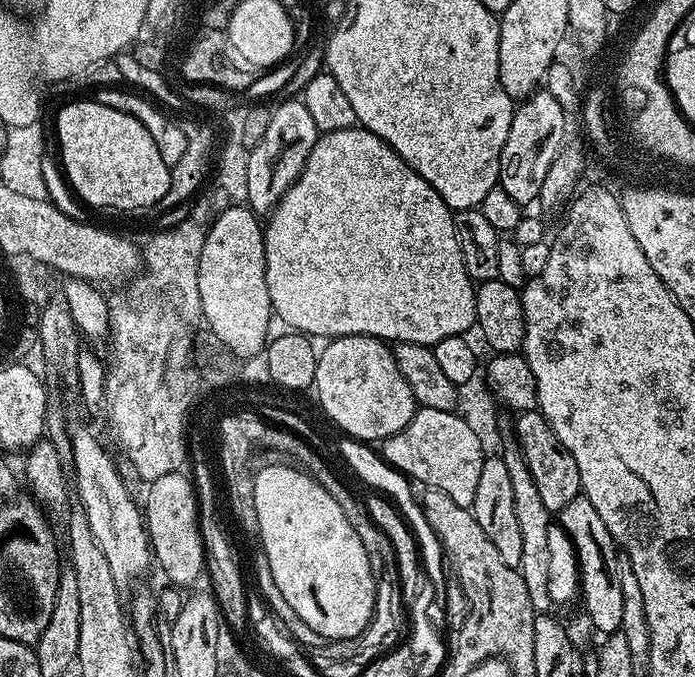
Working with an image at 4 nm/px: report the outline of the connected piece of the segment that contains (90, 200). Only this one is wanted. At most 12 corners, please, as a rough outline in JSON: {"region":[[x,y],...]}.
{"region":[[76,100],[54,135],[73,193],[152,208],[170,170],[138,118]]}

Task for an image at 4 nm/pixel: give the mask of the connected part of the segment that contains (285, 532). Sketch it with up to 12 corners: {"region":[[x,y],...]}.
{"region":[[251,481],[266,572],[328,642],[375,610],[366,546],[329,489]]}

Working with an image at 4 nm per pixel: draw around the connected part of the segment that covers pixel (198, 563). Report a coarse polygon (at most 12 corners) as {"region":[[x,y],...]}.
{"region":[[183,471],[147,485],[142,517],[169,585],[206,572],[202,512]]}

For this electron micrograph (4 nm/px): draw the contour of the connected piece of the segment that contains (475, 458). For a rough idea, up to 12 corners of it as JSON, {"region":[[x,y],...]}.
{"region":[[417,407],[383,458],[471,508],[485,456],[455,411]]}

